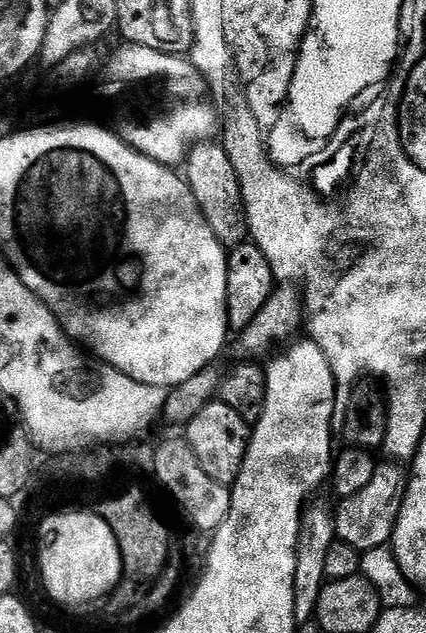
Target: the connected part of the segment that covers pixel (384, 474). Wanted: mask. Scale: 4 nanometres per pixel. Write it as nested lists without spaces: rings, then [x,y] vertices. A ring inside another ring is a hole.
[[[376,465],[369,484],[355,495],[344,497],[339,502],[339,511],[336,509],[333,514],[338,541],[360,552],[386,547],[395,537],[395,525],[407,490],[408,475],[402,465],[387,465]]]

